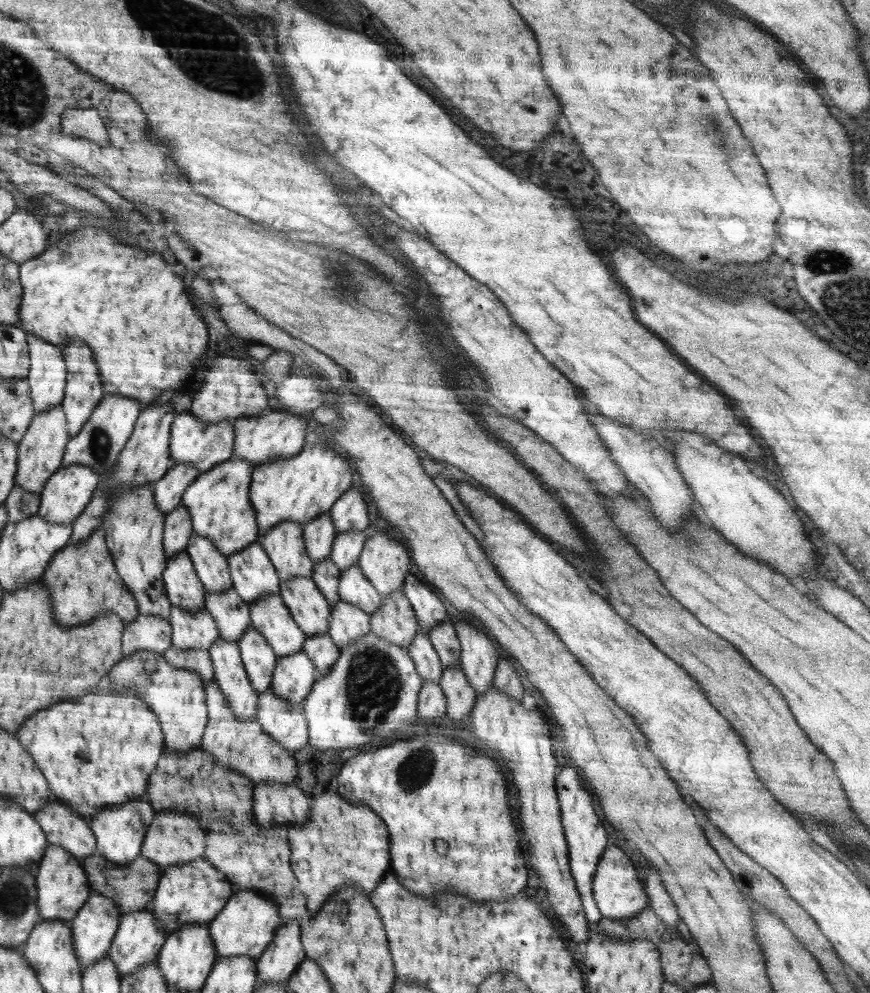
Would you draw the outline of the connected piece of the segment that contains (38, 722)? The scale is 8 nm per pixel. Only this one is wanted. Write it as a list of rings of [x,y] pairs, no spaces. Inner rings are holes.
[[[107,677],[84,700],[64,700],[56,708],[44,708],[40,716],[32,716],[20,728],[18,736],[43,775],[52,780],[52,797],[74,812],[88,814],[88,821],[112,806],[106,802],[114,802],[116,807],[116,802],[146,796],[149,774],[165,750],[156,713],[136,696],[134,688],[112,688]]]

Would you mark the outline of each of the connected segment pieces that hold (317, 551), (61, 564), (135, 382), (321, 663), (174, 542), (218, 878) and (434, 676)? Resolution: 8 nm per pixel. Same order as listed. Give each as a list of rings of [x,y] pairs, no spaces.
[[[330,511],[313,518],[303,526],[307,553],[314,563],[330,556],[336,535]]]
[[[102,527],[86,542],[70,542],[56,554],[42,579],[52,596],[52,610],[56,612],[56,620],[60,620],[60,624],[64,626],[80,626],[81,623],[90,623],[99,616],[111,614],[116,614],[127,625],[139,617],[139,603],[115,568],[114,557],[107,547],[106,533]]]
[[[84,223],[80,224],[78,229],[66,234],[60,241],[54,239],[52,246],[42,255],[19,265],[19,280],[23,285],[23,302],[22,310],[19,311],[18,326],[26,330],[27,333],[46,340],[48,344],[54,344],[56,348],[60,349],[60,352],[64,352],[67,340],[71,339],[84,340],[86,344],[92,346],[92,352],[96,352],[96,364],[100,364],[100,376],[104,376],[104,393],[112,394],[112,396],[124,396],[130,400],[138,401],[141,405],[156,404],[161,396],[165,396],[166,392],[170,392],[170,390],[172,390],[172,394],[184,392],[186,382],[190,380],[190,374],[198,368],[200,363],[198,358],[206,352],[208,332],[206,332],[200,312],[196,310],[196,306],[190,300],[190,294],[188,294],[182,278],[168,268],[168,264],[162,260],[160,254],[126,246],[120,240],[114,240],[104,228],[94,228],[94,226],[90,226],[90,223]]]
[[[328,631],[307,637],[302,650],[314,663],[319,677],[323,677],[328,674],[328,671],[331,671],[332,665],[338,660],[340,654],[337,644],[334,644]]]
[[[180,504],[166,516],[166,530],[163,532],[163,548],[168,559],[186,550],[194,534],[194,521],[191,513]]]
[[[206,855],[194,862],[184,863],[182,866],[165,868],[164,877],[152,900],[152,912],[167,934],[178,931],[187,924],[210,924],[227,904],[227,900],[234,894],[231,882],[222,872],[215,868]]]
[[[418,633],[407,649],[422,680],[438,683],[444,668],[429,637]]]

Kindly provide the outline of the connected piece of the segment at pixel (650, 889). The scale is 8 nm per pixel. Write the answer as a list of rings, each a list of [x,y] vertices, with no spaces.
[[[650,869],[644,883],[645,891],[649,898],[649,906],[652,907],[652,910],[659,916],[659,919],[665,922],[668,928],[677,928],[679,920],[677,906],[674,904],[672,897],[668,894],[656,870]]]

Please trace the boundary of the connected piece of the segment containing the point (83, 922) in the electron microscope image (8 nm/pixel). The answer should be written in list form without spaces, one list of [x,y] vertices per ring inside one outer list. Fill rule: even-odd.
[[[92,891],[92,900],[84,903],[69,923],[75,937],[75,953],[80,956],[81,967],[86,968],[110,954],[122,913],[115,901]]]

